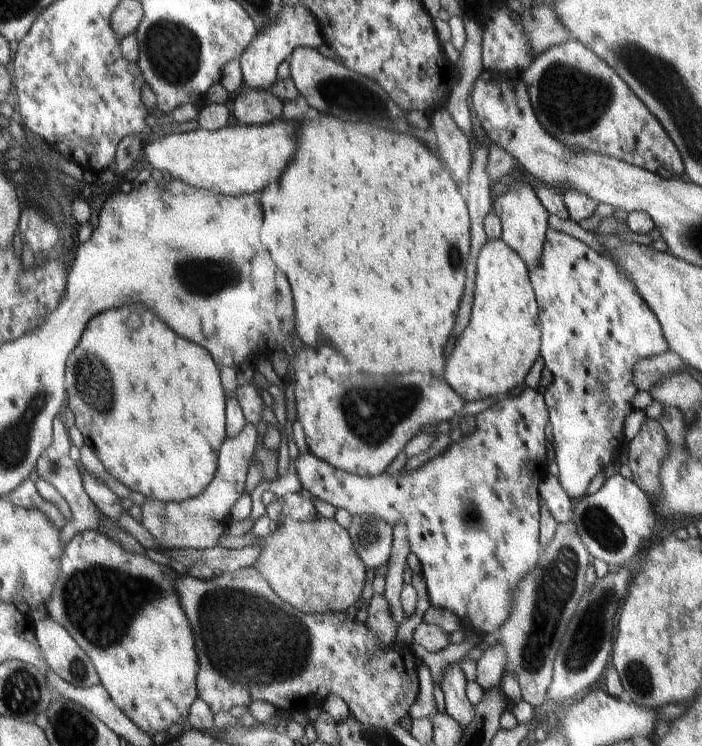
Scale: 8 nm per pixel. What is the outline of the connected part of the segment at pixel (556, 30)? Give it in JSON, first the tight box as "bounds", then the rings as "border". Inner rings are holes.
{"bounds":[520,5,570,59],"border":[[[534,5],[526,9],[520,18],[520,24],[530,42],[533,59],[539,53],[546,52],[548,48],[562,44],[570,38],[566,28],[558,20],[558,14],[554,14],[550,5]]]}

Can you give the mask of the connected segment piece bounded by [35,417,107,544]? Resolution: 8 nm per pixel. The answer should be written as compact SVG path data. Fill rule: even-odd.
M59 417L54 419L52 444L42 452L35 466L39 478L50 482L70 506L72 512L71 519L59 531L60 540L64 544L70 542L76 534L82 534L82 532L86 532L87 530L102 533L102 520L107 519L99 512L97 506L86 494L79 470L76 468L73 460L70 460L70 446L72 446L72 442L67 429Z

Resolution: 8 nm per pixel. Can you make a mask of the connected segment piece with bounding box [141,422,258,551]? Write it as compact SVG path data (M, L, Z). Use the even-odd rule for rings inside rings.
M246 422L244 428L240 431L238 436L234 438L226 437L222 442L218 451L218 470L214 475L214 480L206 487L202 494L194 498L185 500L179 503L163 503L159 500L146 499L141 506L142 511L142 526L150 532L152 538L162 546L162 548L176 549L194 549L204 550L214 548L218 544L218 538L224 534L226 527L231 524L230 510L245 492L245 484L247 479L247 472L254 458L254 448L258 444L258 434L256 432L256 425Z

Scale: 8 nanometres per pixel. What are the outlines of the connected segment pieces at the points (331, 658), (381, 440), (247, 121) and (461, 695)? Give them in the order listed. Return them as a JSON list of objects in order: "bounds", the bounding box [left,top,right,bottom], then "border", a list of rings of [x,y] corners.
[{"bounds":[174,567,420,728],"border":[[[255,567],[241,568],[240,570],[223,572],[211,579],[197,579],[187,575],[177,575],[174,588],[178,592],[180,604],[190,620],[190,628],[192,630],[192,638],[194,638],[194,648],[196,648],[196,656],[198,656],[198,674],[196,674],[196,688],[198,688],[198,697],[200,697],[215,714],[221,710],[224,712],[232,711],[238,707],[241,710],[247,709],[254,701],[269,702],[275,706],[278,711],[286,713],[294,713],[298,711],[308,711],[314,706],[322,706],[326,698],[330,694],[340,696],[348,705],[351,716],[356,718],[362,724],[375,726],[376,728],[392,728],[398,724],[406,714],[409,714],[410,707],[418,698],[420,692],[420,679],[416,665],[415,655],[411,647],[392,642],[392,646],[382,644],[374,632],[370,632],[366,628],[366,624],[355,620],[353,612],[326,612],[324,614],[304,614],[304,612],[290,606],[284,602],[280,596],[272,590],[272,586],[266,582],[266,578],[262,576],[262,572],[258,572]]]},{"bounds":[292,344,465,476],"border":[[[316,344],[316,348],[305,346],[302,350],[296,350],[292,366],[296,380],[297,419],[305,432],[309,452],[334,468],[354,476],[380,476],[424,426],[437,426],[452,420],[465,404],[441,376],[424,376],[414,370],[388,376],[356,372],[350,368],[348,360],[328,344]]]},{"bounds":[232,88,283,125],"border":[[[243,88],[232,102],[240,125],[263,125],[282,118],[283,101],[269,91]]]},{"bounds":[440,663,474,729],"border":[[[457,663],[450,664],[444,670],[440,686],[446,702],[445,712],[454,718],[463,729],[474,720],[474,706],[466,697],[466,684],[468,681],[464,676],[464,671]]]}]

